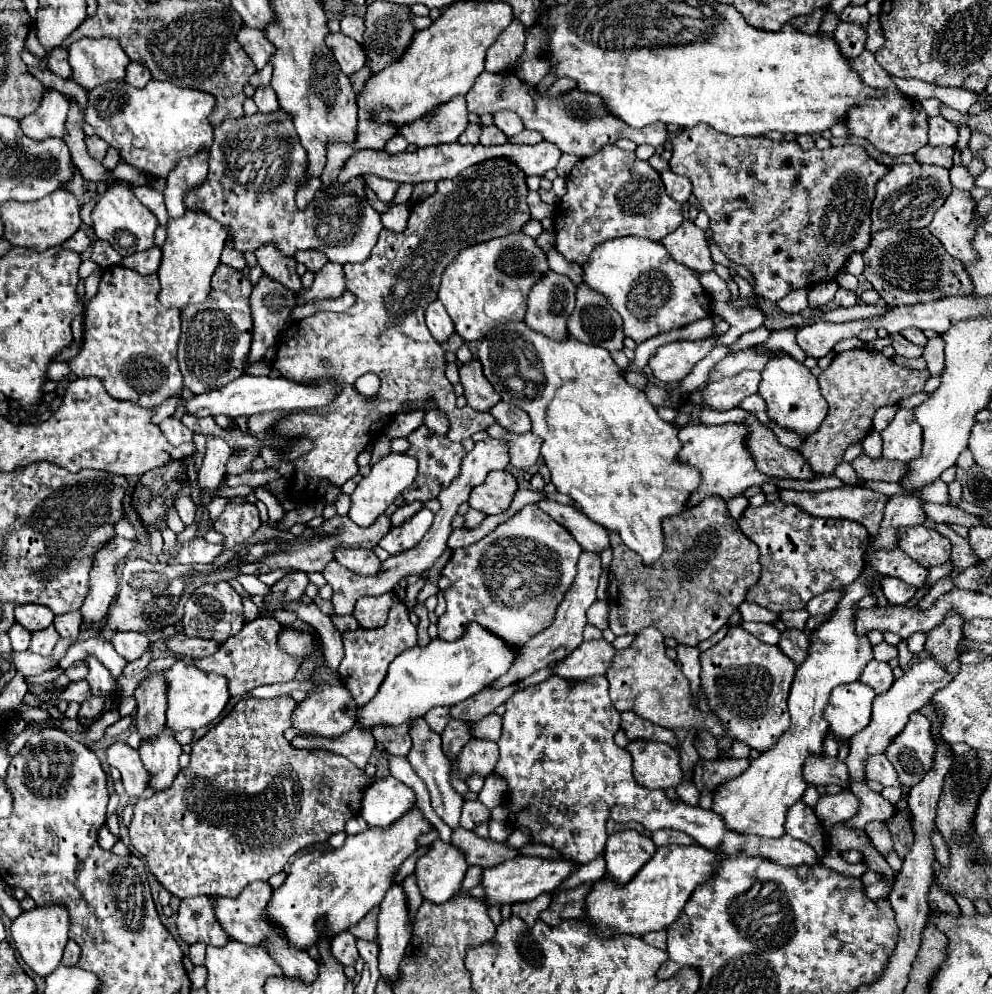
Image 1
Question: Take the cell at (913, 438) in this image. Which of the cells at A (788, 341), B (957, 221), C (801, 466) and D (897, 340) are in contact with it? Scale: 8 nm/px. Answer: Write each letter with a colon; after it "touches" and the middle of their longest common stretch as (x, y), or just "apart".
A: apart
B: apart
C: apart
D: apart

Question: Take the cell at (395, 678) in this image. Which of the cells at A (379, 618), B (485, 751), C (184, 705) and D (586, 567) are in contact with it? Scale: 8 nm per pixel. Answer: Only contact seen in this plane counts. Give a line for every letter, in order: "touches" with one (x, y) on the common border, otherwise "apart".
A: apart
B: apart
C: apart
D: touches (509, 668)

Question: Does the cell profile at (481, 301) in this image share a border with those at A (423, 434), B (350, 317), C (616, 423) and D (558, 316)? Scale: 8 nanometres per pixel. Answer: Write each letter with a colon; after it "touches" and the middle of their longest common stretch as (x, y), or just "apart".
A: apart
B: touches (466, 248)
C: touches (500, 324)
D: touches (530, 291)

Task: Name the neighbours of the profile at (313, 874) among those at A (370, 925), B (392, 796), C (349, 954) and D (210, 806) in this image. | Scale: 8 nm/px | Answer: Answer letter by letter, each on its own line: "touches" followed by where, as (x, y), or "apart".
A: touches (363, 916)
B: touches (394, 821)
C: touches (339, 932)
D: touches (297, 854)

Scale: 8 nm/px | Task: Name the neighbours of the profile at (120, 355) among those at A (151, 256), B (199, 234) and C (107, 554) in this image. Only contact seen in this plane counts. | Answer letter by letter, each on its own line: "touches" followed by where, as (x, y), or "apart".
A: touches (137, 271)
B: touches (158, 296)
C: apart

